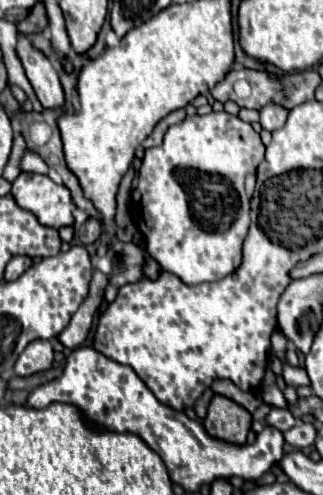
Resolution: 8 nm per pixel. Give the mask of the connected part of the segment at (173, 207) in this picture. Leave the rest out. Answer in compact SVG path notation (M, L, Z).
M228 112L188 116L180 124L168 128L160 146L146 150L140 168L140 186L132 192L134 202L140 202L140 216L138 210L134 210L134 218L146 238L148 254L166 272L196 286L200 282L222 280L240 266L242 242L250 226L250 202L244 192L244 180L250 172L256 172L258 164L264 160L264 150L260 134L254 132L248 122Z

